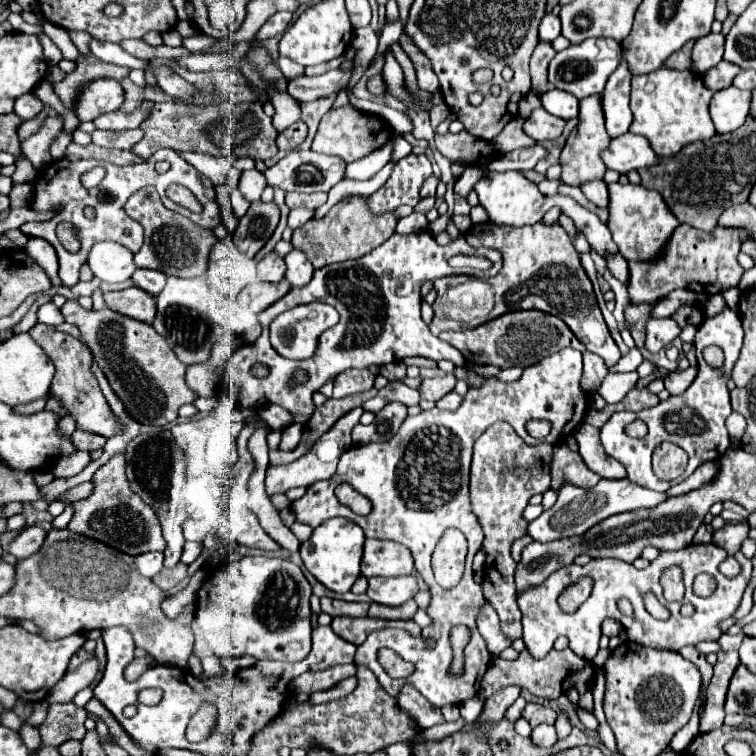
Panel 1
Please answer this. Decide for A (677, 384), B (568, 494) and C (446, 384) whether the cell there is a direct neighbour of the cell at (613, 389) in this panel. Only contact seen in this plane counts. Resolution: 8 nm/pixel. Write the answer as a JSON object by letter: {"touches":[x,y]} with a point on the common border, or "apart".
{"A":"apart","B":"apart","C":"apart"}

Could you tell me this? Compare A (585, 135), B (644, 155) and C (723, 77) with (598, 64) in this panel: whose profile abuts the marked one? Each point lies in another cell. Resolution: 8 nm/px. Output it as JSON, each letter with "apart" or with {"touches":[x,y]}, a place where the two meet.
{"A":{"touches":[589,96]},"B":"apart","C":"apart"}

